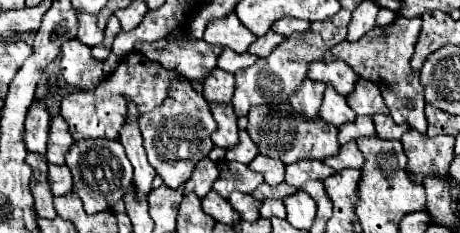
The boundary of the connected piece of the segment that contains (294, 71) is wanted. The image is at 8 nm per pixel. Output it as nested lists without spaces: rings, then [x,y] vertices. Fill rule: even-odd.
[[[312,31],[286,37],[282,45],[272,51],[272,55],[268,55],[266,59],[258,59],[256,65],[234,73],[236,77],[236,89],[232,97],[234,113],[238,117],[246,117],[252,105],[272,105],[276,103],[276,93],[294,93],[296,87],[306,79],[306,67],[312,61],[322,59],[324,53],[326,53],[326,47],[324,47],[322,37]]]

